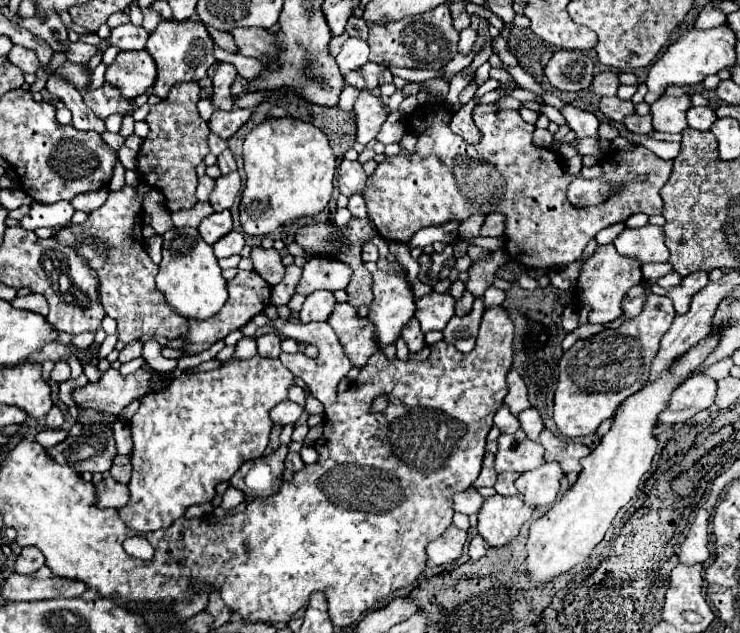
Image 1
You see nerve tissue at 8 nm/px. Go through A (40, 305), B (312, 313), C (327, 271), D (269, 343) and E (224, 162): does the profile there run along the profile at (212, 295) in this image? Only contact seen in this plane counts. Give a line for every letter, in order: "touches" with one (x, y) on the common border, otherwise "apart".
A: apart
B: apart
C: apart
D: apart
E: apart

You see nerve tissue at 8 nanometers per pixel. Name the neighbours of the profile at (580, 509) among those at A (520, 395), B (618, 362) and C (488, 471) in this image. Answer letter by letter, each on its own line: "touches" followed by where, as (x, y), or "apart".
A: apart
B: touches (627, 397)
C: apart

